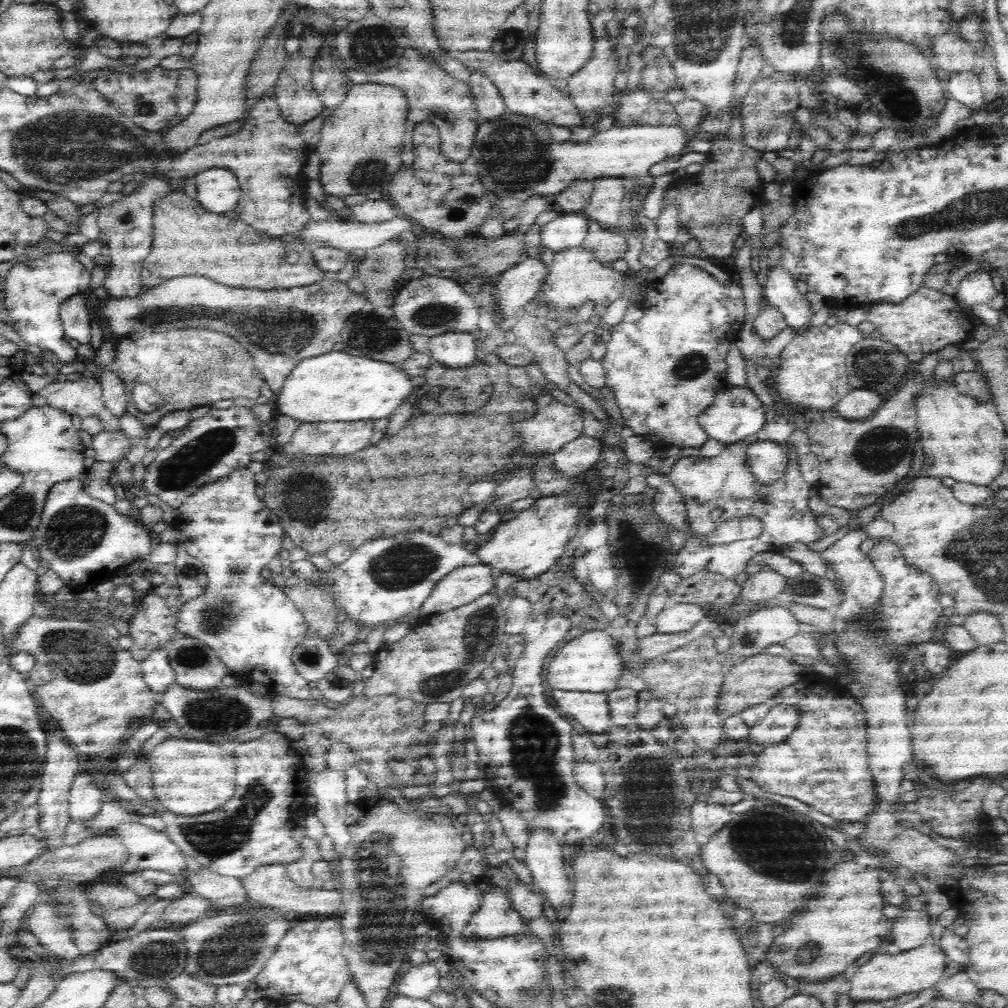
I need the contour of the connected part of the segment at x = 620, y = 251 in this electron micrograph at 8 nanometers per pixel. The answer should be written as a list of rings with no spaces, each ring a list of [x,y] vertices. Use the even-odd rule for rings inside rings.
[[[589,221],[588,236],[581,245],[605,267],[610,266],[612,261],[622,259],[627,250],[626,240],[623,240],[618,233],[605,230],[594,221]]]

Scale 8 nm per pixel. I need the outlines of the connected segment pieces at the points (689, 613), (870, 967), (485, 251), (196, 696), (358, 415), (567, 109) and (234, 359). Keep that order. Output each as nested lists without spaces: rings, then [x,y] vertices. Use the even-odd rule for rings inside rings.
[[[670,602],[656,618],[656,632],[674,634],[684,630],[690,630],[690,628],[692,628],[694,624],[698,624],[704,616],[705,612],[702,610],[702,607],[697,604]]]
[[[931,942],[896,955],[875,954],[872,955],[872,958],[868,958],[868,960],[865,958],[861,961],[860,969],[849,981],[849,990],[846,993],[855,1002],[870,1000],[891,1004],[902,994],[919,993],[926,989],[935,988],[936,984],[944,977],[947,962],[946,955],[940,946]]]
[[[420,230],[418,236],[420,236],[420,240],[416,240],[416,244],[418,244],[416,268],[424,270],[427,275],[436,275],[456,281],[465,292],[472,295],[476,295],[480,291],[480,284],[484,280],[500,276],[508,268],[518,264],[522,254],[525,254],[524,235],[505,234],[500,238],[482,240],[475,235],[459,244],[459,253],[449,244],[450,242],[445,241],[440,233]],[[420,233],[424,233],[424,236],[420,236]]]
[[[230,671],[229,674],[237,681],[234,686],[194,690],[174,681],[160,694],[160,703],[174,718],[174,722],[188,734],[188,738],[218,744],[252,732],[262,720],[276,719],[273,705],[276,696],[266,693],[260,697],[253,695],[235,672]]]
[[[328,352],[318,358],[307,358],[291,370],[279,392],[274,405],[275,415],[286,415],[300,422],[372,422],[388,419],[394,411],[418,391],[419,382],[406,374],[401,368],[389,362],[356,358],[346,352]]]
[[[468,50],[466,52],[453,52],[452,57],[459,60],[470,72],[482,71],[485,78],[492,82],[498,90],[501,100],[504,101],[508,112],[522,115],[541,121],[545,125],[555,124],[570,128],[582,125],[582,114],[576,109],[572,99],[566,91],[557,90],[551,80],[536,73],[528,63],[522,59],[503,59],[494,51]]]
[[[191,326],[165,333],[150,331],[118,337],[114,360],[108,366],[96,365],[94,368],[98,375],[104,371],[114,371],[122,379],[132,416],[147,426],[155,426],[166,414],[175,410],[190,410],[226,399],[256,400],[263,384],[254,366],[253,356],[235,338],[221,330]],[[140,383],[149,384],[164,398],[162,408],[150,414],[133,408],[132,393]]]

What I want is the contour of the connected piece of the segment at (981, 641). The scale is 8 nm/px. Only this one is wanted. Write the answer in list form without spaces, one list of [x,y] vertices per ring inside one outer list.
[[[974,610],[970,616],[964,618],[962,625],[978,646],[994,644],[1002,640],[1001,624],[998,618],[987,610]]]

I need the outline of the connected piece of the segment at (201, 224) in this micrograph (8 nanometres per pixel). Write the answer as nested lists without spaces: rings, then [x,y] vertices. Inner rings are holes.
[[[186,176],[174,178],[170,194],[155,204],[153,246],[141,276],[145,289],[176,276],[206,276],[224,286],[263,291],[315,285],[329,277],[318,268],[313,252],[302,243],[300,236],[258,234],[238,218],[208,212],[197,199],[186,195],[184,183],[187,180]]]

